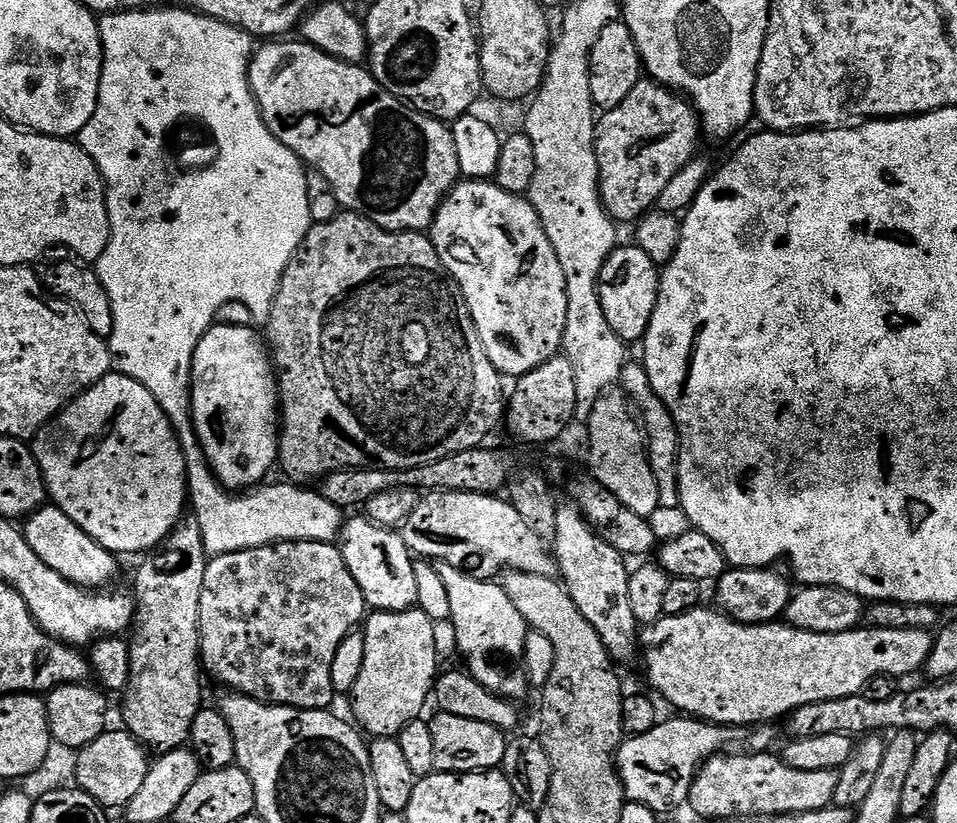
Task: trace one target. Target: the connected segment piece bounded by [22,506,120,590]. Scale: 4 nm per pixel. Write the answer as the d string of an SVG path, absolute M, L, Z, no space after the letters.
M45 506L33 512L27 517L22 531L28 539L30 550L50 566L50 570L58 570L62 578L66 578L71 584L77 584L79 588L89 590L104 590L108 584L120 572L120 564L113 553L108 552L94 538L90 538L69 516L60 508Z

